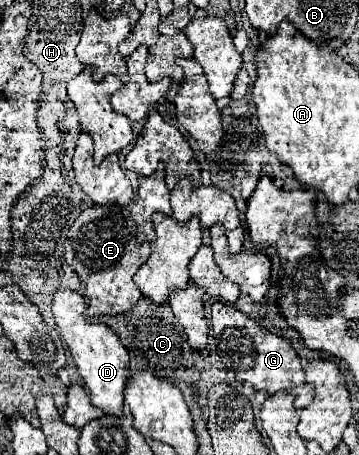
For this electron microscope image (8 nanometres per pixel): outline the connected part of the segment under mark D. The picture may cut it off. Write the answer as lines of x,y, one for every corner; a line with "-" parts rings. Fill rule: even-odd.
62,289
54,295
54,319
58,327
62,329
62,337
70,347
70,353
76,361
78,373
86,383
86,389
90,393
90,403
98,409
102,409
106,415
124,415
124,389
130,379
130,357
116,333
102,323
92,323
84,315
84,297
78,291

